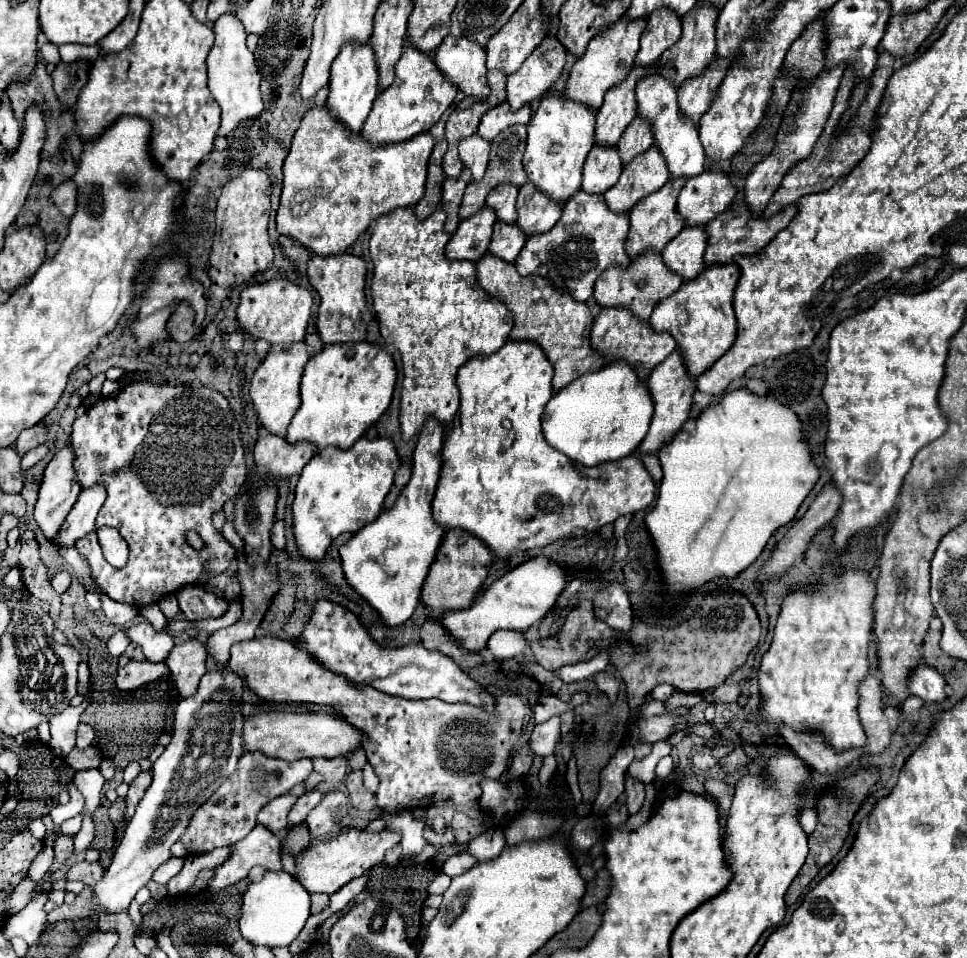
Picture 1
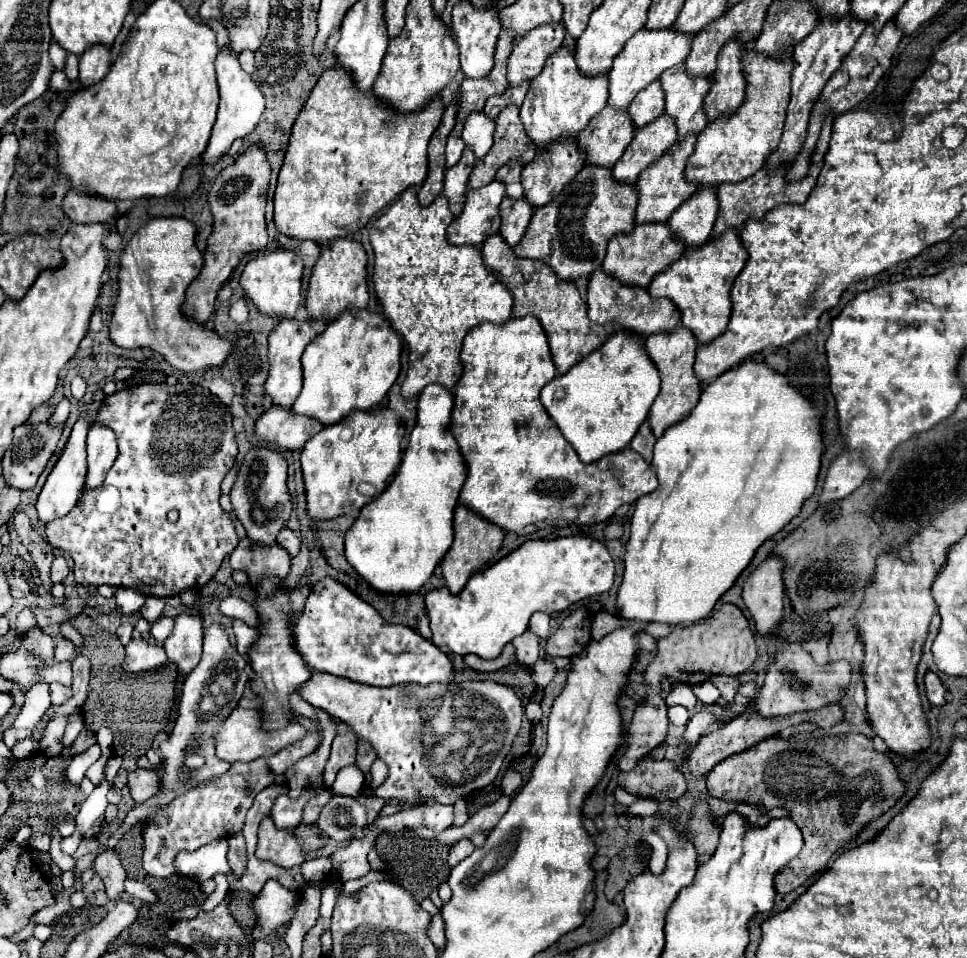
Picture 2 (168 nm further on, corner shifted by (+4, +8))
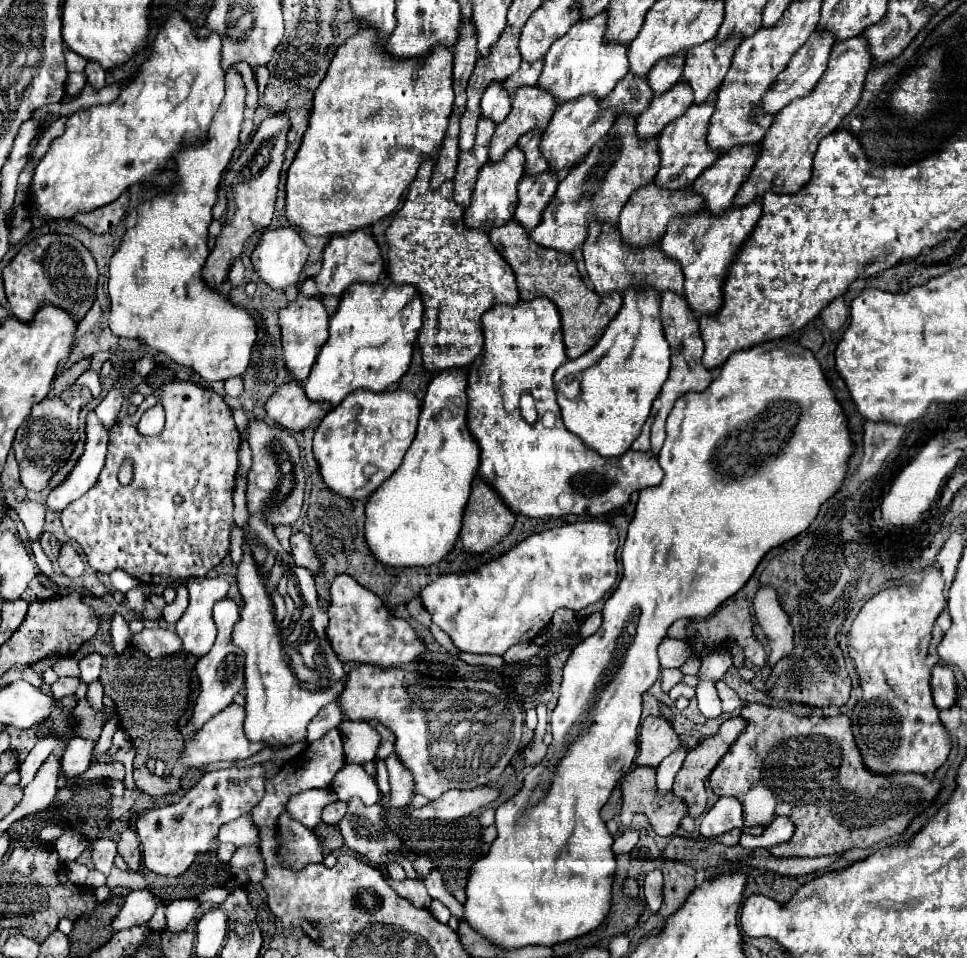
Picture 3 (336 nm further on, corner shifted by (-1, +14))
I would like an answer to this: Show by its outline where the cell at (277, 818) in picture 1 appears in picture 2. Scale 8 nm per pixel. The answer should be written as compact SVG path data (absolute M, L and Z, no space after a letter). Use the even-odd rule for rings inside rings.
M306 793L300 799L292 801L288 795L280 795L280 799L276 799L274 807L272 807L272 819L276 823L276 827L280 829L296 829L298 825L302 825L302 811L304 811L304 803L308 803L308 799L312 799L314 793Z

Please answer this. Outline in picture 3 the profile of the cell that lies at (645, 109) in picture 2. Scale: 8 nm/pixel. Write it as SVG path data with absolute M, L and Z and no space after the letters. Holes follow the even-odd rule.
M681 53L679 57L671 57L669 61L661 61L661 65L655 65L649 71L647 83L653 91L653 95L663 95L681 81L683 63L685 63L685 53Z

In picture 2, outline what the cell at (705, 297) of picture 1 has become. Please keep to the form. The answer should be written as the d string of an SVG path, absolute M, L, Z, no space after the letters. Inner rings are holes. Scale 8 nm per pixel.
M726 231L722 239L708 239L708 243L700 247L686 247L684 255L672 267L656 273L648 291L654 299L672 299L682 313L682 323L696 335L698 343L708 343L728 327L732 311L730 289L736 275L742 271L746 257L748 251L742 245L738 231Z

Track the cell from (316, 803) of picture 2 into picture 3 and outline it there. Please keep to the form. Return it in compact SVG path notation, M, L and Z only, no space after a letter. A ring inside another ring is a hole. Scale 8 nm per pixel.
M335 801L335 803L327 805L327 807L323 809L323 815L321 815L323 823L327 823L327 825L337 825L339 819L345 815L345 809L347 809L347 803L343 803L343 801Z

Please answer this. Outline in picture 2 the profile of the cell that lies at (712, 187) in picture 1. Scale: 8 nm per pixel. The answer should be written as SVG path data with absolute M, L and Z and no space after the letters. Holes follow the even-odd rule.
M748 49L742 55L742 71L748 83L748 95L740 105L740 111L728 119L716 119L716 123L708 123L702 135L696 139L694 153L686 165L686 177L698 181L700 185L718 185L724 181L742 181L764 167L768 155L776 149L780 141L784 119L786 119L786 105L788 105L788 91L790 91L790 73L792 73L792 51L784 51L788 59L768 59L768 55L760 55L754 49Z

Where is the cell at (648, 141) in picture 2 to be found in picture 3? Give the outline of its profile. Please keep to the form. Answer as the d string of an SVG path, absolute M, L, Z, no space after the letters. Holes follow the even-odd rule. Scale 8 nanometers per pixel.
M677 83L677 89L665 93L665 97L653 97L651 105L637 119L637 135L641 139L657 137L671 121L681 117L693 105L693 93L685 85Z

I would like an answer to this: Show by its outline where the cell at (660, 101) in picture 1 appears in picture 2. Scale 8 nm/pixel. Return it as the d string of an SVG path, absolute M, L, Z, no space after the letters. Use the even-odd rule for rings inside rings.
M680 65L664 71L660 83L666 93L666 113L676 119L678 137L684 139L688 133L700 135L708 125L708 119L704 119L704 95L712 87L712 75L708 79L692 79Z

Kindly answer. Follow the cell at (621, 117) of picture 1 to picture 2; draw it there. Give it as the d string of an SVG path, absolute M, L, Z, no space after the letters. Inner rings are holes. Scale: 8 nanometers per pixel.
M642 27L624 45L624 51L620 51L620 55L616 55L614 59L614 67L608 73L610 75L608 105L620 107L620 109L628 107L640 89L644 89L654 79L658 79L666 69L678 63L684 63L684 59L688 57L688 51L692 49L690 45L692 45L692 35L676 35L672 27L668 27L668 31L648 31L646 27Z

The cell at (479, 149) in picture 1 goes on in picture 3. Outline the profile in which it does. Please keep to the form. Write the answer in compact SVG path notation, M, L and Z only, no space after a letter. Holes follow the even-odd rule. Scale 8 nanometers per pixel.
M503 83L489 85L489 89L483 93L483 99L481 99L481 111L483 111L481 117L491 119L495 125L503 123L511 109L511 97L505 93L501 85Z

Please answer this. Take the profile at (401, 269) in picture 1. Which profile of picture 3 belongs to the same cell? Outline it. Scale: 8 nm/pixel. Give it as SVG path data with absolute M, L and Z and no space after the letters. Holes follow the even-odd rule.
M425 161L415 181L409 185L407 199L403 207L395 213L391 225L385 231L389 245L389 277L395 285L417 287L421 301L425 305L423 325L419 329L417 343L423 353L423 367L427 371L443 371L451 367L471 365L483 351L483 331L481 315L495 305L517 305L519 291L515 285L515 275L503 257L493 249L487 233L483 229L465 229L463 207L453 201L453 183L447 181L439 189L429 187L433 161Z

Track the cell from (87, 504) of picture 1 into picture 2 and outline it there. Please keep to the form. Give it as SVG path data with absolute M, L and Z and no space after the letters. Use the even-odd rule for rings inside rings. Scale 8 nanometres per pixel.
M92 425L86 443L88 443L88 475L84 493L102 485L108 469L112 467L118 455L116 435L112 429L104 425Z

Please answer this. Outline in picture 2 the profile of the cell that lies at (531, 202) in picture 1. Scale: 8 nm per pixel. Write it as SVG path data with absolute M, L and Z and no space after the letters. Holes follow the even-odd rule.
M572 139L572 143L556 143L556 147L552 147L552 155L538 153L532 163L524 165L524 197L534 207L550 203L572 181L582 165L584 155L576 151L576 139Z

